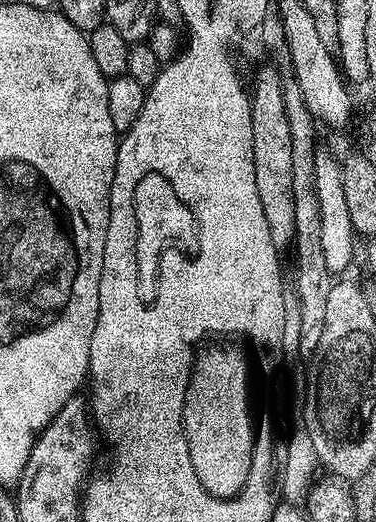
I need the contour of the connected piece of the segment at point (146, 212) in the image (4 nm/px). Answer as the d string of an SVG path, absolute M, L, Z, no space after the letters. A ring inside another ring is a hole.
M146 178L135 186L133 213L137 219L137 247L135 249L135 280L138 285L153 288L157 284L157 271L161 268L161 255L172 244L185 244L195 236L197 220L193 211L175 194L171 182L160 178Z

